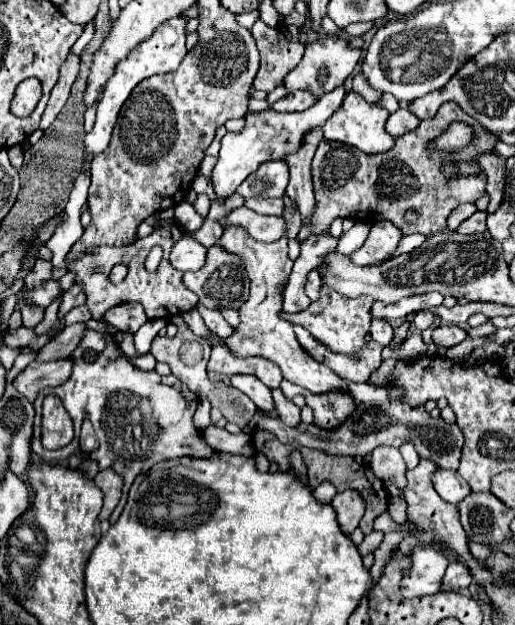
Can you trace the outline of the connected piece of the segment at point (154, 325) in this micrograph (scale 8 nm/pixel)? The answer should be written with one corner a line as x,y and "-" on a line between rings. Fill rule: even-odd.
150,319
146,321
136,333
134,333
134,347
136,347
136,353
138,355
146,355
148,349
150,349
150,341
158,335
158,331
162,327
166,327
168,321
166,319

